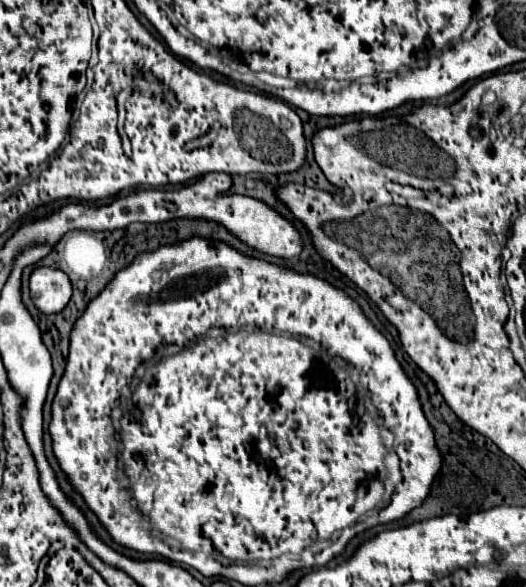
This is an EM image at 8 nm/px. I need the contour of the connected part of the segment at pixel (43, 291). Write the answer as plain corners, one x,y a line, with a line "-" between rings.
39,266
33,270
29,280
29,290
35,306
43,314
61,312
71,300
71,280
65,272
55,268

